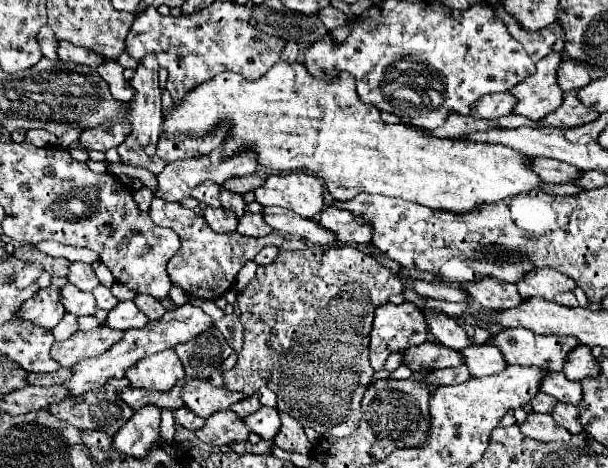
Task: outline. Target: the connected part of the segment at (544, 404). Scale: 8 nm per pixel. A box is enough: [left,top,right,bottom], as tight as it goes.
[530,392,558,414]

